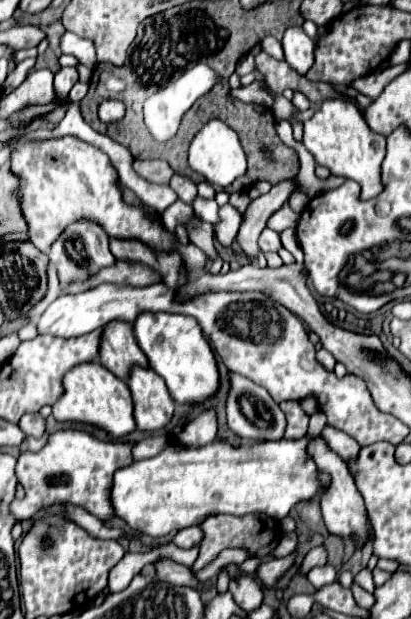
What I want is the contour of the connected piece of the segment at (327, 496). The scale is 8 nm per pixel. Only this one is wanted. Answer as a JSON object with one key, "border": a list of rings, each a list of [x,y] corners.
{"border":[[[321,435],[309,439],[307,455],[311,455],[311,459],[313,459],[313,463],[317,465],[317,471],[319,471],[319,473],[327,473],[327,475],[331,477],[329,485],[323,489],[323,495],[319,495],[319,499],[321,499],[321,511],[323,511],[323,519],[325,519],[327,529],[329,529],[333,535],[339,535],[339,537],[345,537],[345,535],[355,533],[355,535],[359,537],[359,541],[363,541],[365,537],[369,537],[365,501],[363,501],[363,497],[359,495],[359,489],[357,489],[357,485],[355,485],[353,475],[349,473],[347,463],[345,463],[333,449],[329,449],[327,441],[325,441]]]}

